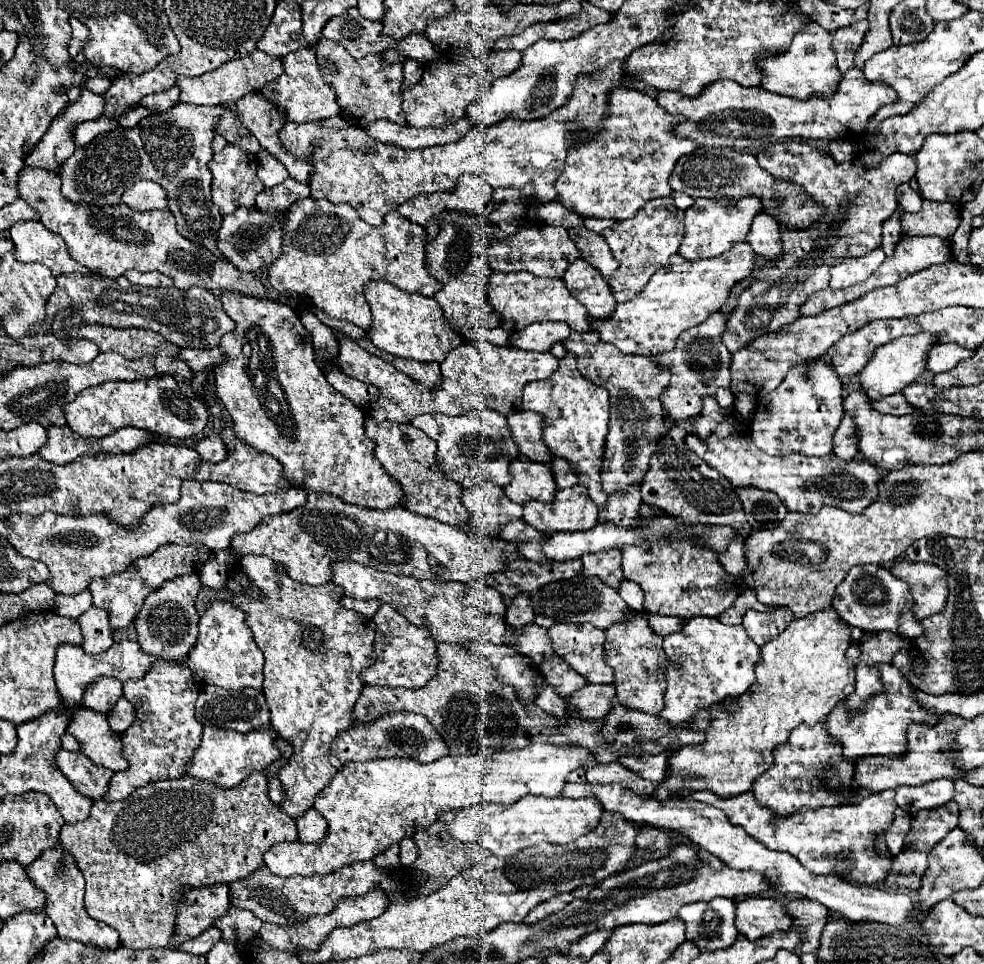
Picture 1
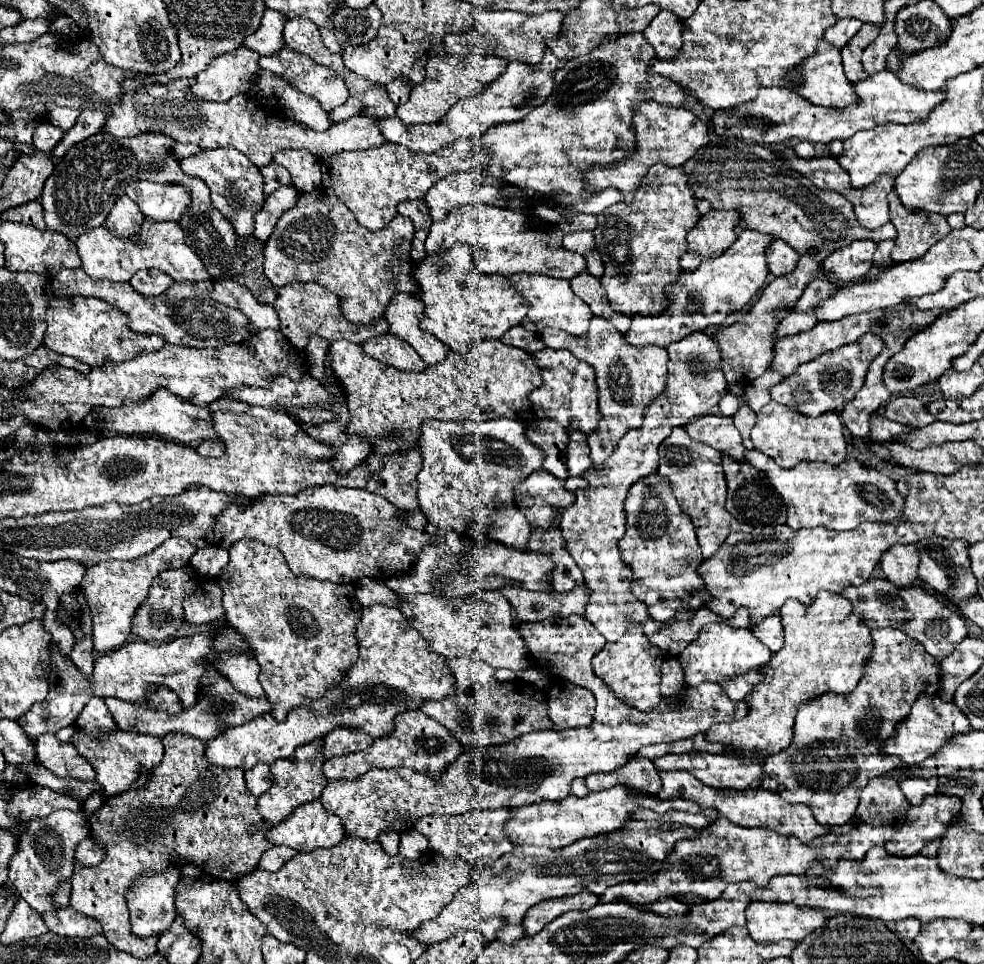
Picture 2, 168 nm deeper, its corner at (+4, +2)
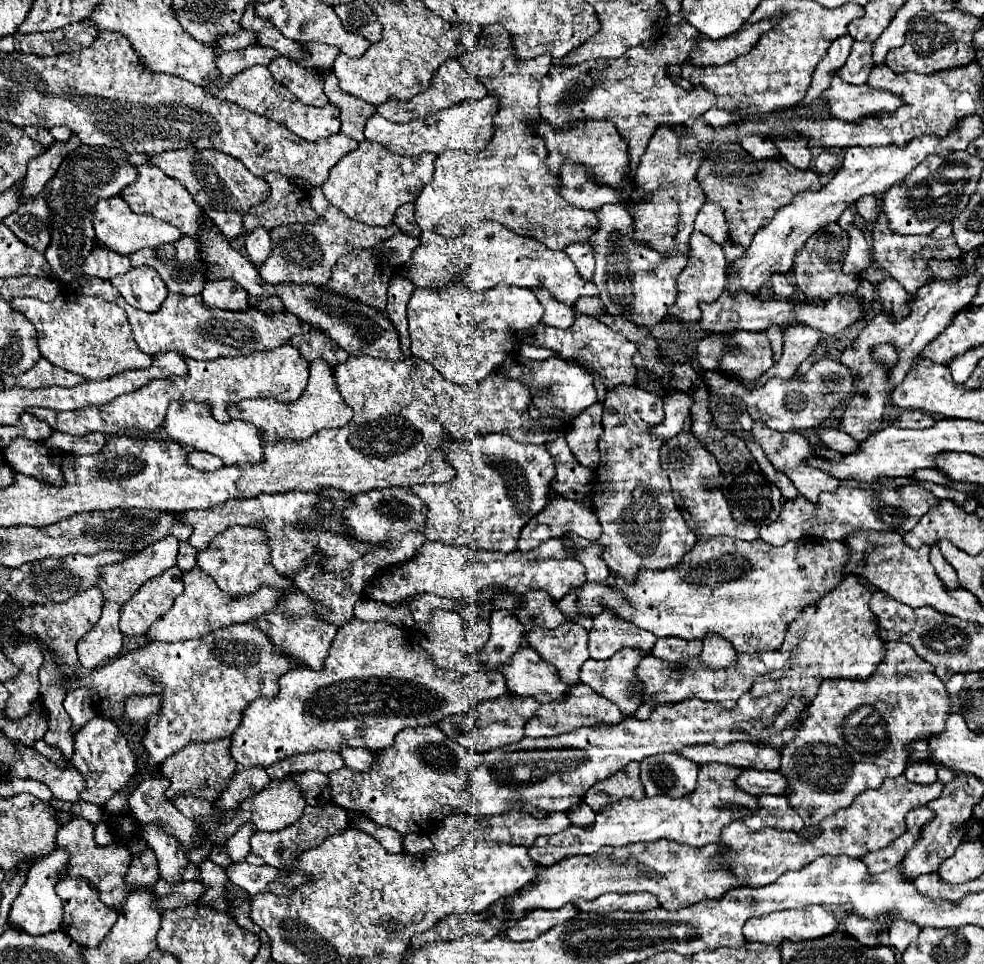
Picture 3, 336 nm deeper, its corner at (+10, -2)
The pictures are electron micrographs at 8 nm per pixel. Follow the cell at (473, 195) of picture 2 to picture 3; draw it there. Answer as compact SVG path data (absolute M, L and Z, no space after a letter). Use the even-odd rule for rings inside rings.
M488 25L482 29L476 49L460 57L460 63L500 101L492 119L494 135L488 147L476 155L444 151L436 157L434 177L416 199L418 227L452 239L476 221L496 221L516 235L540 241L548 249L562 251L572 243L588 243L598 229L596 213L578 209L558 195L560 181L550 177L544 165L548 153L544 141L534 137L532 127L526 123L528 117L538 115L538 89L550 69L550 57L518 61L506 29Z

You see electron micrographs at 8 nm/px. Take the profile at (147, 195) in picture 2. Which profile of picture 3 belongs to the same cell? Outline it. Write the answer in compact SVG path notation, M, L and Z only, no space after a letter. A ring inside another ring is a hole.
M140 165L136 181L130 183L128 187L124 187L120 191L120 197L130 205L130 209L134 213L142 213L142 215L150 215L160 221L166 221L166 223L178 227L182 231L182 235L194 237L206 229L206 225L200 223L202 219L206 219L206 213L204 213L204 209L200 209L200 205L196 205L196 201L184 189L184 185L170 179L168 175L164 175L160 169L156 169L152 165Z

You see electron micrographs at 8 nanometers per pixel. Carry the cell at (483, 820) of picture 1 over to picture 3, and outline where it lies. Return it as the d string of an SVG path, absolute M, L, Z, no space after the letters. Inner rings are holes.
M704 763L700 765L698 773L698 787L694 793L684 795L680 799L672 797L644 797L644 799L624 799L614 805L608 805L604 811L596 813L596 825L592 827L574 827L570 825L566 831L544 837L544 843L536 843L528 849L530 857L534 861L540 861L540 865L554 865L556 861L562 861L572 855L592 855L604 845L630 845L630 843L642 843L642 841L658 841L658 839L670 839L680 841L684 845L700 847L706 843L720 841L720 833L726 825L740 819L738 813L732 809L726 809L728 805L740 805L746 809L756 811L756 795L748 795L740 789L736 789L736 773L740 773L738 767L722 765L722 763Z

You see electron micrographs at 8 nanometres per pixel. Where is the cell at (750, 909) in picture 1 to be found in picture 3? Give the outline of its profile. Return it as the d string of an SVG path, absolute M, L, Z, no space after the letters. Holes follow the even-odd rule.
M814 905L812 909L792 909L792 911L780 911L780 913L770 913L764 917L756 917L750 919L744 925L744 935L748 941L758 941L758 943L766 943L766 945L780 945L784 939L788 941L808 941L808 939L818 939L818 937L826 937L830 933L834 933L840 927L838 915L832 909L822 909L818 905Z

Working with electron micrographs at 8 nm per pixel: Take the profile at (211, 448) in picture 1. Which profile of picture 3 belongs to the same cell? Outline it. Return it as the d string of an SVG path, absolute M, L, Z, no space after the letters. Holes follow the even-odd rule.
M192 451L188 453L188 463L200 471L216 471L222 467L222 461L218 457L212 457L204 451Z

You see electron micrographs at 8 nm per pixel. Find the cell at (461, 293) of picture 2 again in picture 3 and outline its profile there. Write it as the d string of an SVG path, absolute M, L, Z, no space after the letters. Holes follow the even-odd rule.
M462 283L446 289L418 289L408 301L408 331L412 355L428 361L438 373L458 385L480 383L498 369L514 350L516 337L540 323L544 311L536 295L522 287L498 285L486 293L476 293Z

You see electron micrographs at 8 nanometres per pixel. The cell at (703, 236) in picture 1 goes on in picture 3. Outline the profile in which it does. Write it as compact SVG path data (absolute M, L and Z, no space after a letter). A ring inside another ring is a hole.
M698 231L690 235L690 245L692 245L692 257L688 259L688 267L678 275L678 299L670 309L670 315L684 325L682 327L684 331L688 331L700 321L698 303L716 301L726 285L726 259L722 247Z

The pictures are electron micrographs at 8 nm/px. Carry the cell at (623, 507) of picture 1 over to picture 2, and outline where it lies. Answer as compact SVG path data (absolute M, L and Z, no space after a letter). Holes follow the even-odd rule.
M690 333L680 343L668 347L668 385L646 407L644 423L640 429L628 431L612 457L602 465L602 471L590 467L584 479L590 483L586 491L578 491L576 503L562 513L560 529L568 543L568 551L586 577L590 587L590 603L586 607L586 619L606 637L606 641L618 641L630 623L644 623L644 633L650 637L658 633L660 625L646 613L646 605L630 593L632 571L622 563L618 555L618 541L626 531L624 501L630 485L646 473L654 473L658 467L658 445L672 433L674 427L684 427L690 419L708 415L714 405L726 393L726 379L720 367L718 343L706 333Z

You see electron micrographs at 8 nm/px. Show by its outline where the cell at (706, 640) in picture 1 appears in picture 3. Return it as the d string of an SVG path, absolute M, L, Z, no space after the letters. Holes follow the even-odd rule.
M708 635L704 639L702 645L702 653L700 653L700 661L710 667L710 669L722 669L726 665L734 665L736 663L736 649L732 649L732 645L728 641L724 641L718 635Z

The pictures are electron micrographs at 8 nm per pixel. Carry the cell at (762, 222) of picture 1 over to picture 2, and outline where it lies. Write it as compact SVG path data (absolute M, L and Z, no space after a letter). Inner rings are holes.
M774 239L766 247L764 257L766 257L770 273L776 277L792 271L794 265L798 263L798 253L794 249L790 249L790 245L786 245L786 241L782 241L782 239Z

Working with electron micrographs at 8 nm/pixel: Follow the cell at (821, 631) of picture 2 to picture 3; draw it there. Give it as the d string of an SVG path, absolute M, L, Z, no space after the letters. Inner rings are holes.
M848 575L838 589L826 593L826 601L818 601L818 605L806 607L806 611L800 613L800 617L792 621L792 625L788 625L784 643L780 647L780 651L784 649L792 653L788 663L778 671L756 677L752 687L752 695L792 691L798 697L794 697L786 705L784 713L780 713L770 727L765 728L762 723L756 724L758 720L742 722L738 727L752 736L762 738L780 733L802 713L804 705L814 699L822 679L868 679L876 671L876 665L880 665L880 661L884 659L884 641L880 639L880 635L876 635L878 625L876 615L870 611L870 597L870 587L862 585L856 575Z

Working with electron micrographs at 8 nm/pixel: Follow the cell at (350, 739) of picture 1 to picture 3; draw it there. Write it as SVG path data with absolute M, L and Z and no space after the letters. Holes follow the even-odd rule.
M434 725L404 729L396 735L396 741L392 747L378 751L378 761L370 767L370 771L354 773L354 771L342 767L340 771L330 773L328 777L330 777L332 799L336 805L346 807L348 811L366 813L374 823L390 827L402 835L408 835L408 833L430 835L432 829L436 829L436 825L444 817L452 815L456 809L470 813L474 817L480 815L480 813L476 813L476 801L472 801L472 789L468 789L468 773L472 767L476 767L480 763L480 757L482 757L480 753L476 755L472 751L466 751L464 747L460 747L458 743L448 739Z

